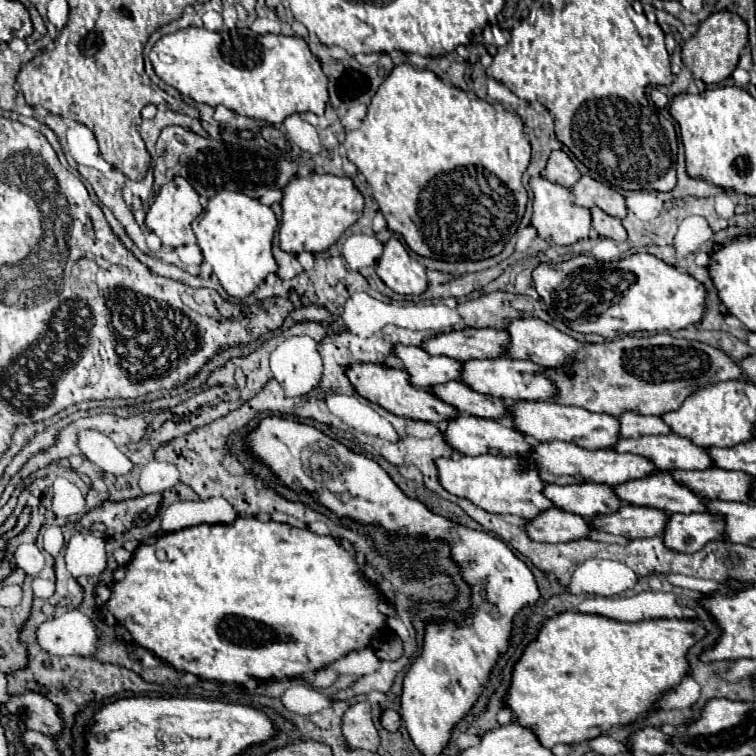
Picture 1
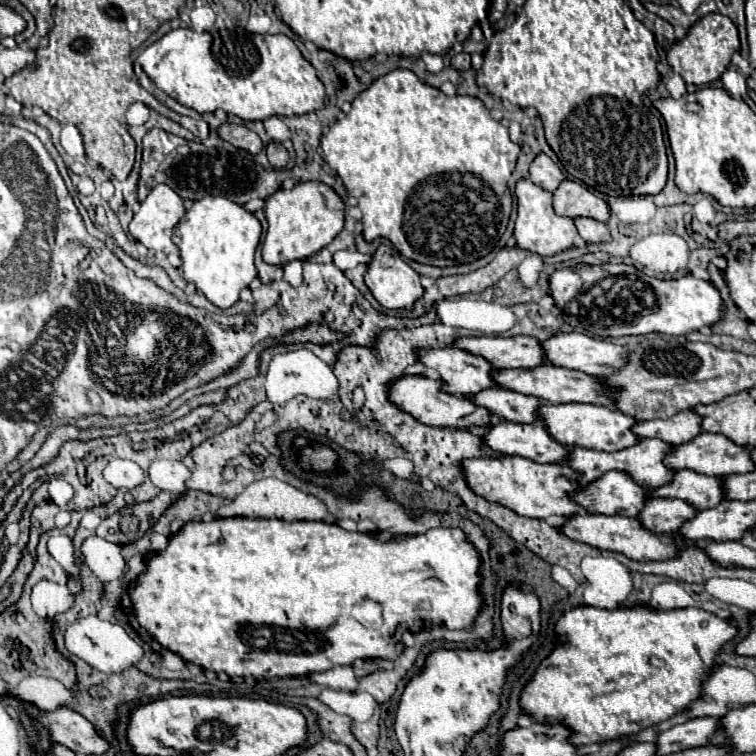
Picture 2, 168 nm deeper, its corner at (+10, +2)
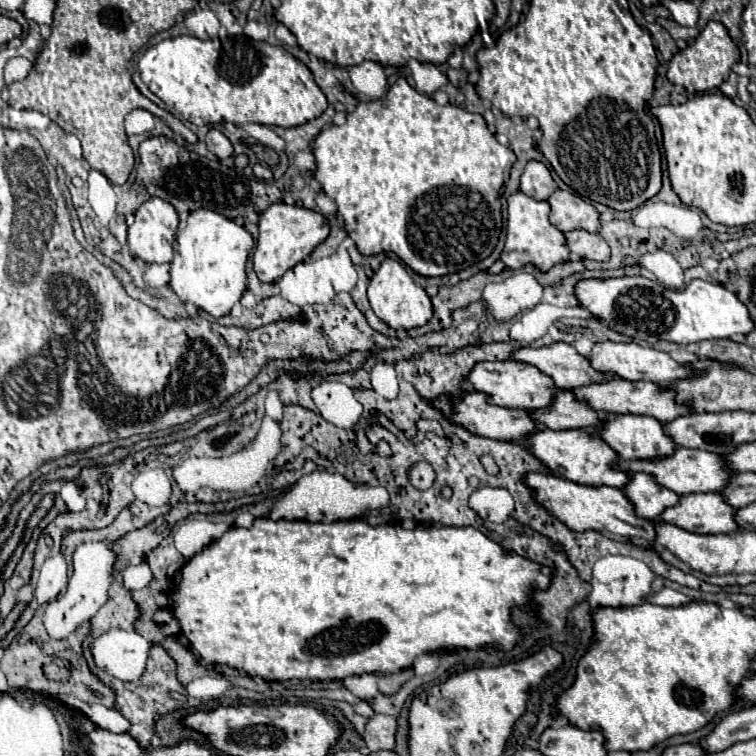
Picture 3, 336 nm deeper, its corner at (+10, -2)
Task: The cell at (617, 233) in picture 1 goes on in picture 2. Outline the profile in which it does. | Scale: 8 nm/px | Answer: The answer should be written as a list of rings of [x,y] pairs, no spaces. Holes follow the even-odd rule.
[[[576,217],[574,225],[576,225],[578,233],[582,235],[582,239],[586,243],[606,243],[606,241],[612,241],[612,235],[610,235],[606,223],[602,223],[602,221],[596,221],[596,219],[590,219],[590,217]]]

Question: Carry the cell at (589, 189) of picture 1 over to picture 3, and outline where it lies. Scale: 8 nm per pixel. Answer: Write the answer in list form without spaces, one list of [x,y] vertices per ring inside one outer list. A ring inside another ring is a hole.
[[[558,189],[550,195],[548,203],[552,207],[550,223],[558,227],[562,233],[568,233],[574,229],[596,233],[600,229],[598,211],[594,209],[594,205],[586,203],[582,197]]]

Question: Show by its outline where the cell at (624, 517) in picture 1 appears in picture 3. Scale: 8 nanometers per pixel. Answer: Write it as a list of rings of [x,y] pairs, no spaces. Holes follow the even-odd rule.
[[[706,493],[706,495],[688,495],[680,497],[680,503],[668,507],[660,519],[682,527],[692,533],[734,533],[738,523],[734,521],[736,507],[728,505],[724,495]]]

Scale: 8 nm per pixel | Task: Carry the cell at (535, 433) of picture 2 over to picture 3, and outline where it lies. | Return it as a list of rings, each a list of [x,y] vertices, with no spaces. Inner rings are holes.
[[[542,429],[528,437],[526,445],[548,469],[552,469],[556,475],[570,479],[574,483],[590,485],[590,487],[624,487],[630,479],[628,471],[614,469],[616,463],[620,463],[618,453],[596,433],[588,429],[570,429],[570,431],[552,431]]]

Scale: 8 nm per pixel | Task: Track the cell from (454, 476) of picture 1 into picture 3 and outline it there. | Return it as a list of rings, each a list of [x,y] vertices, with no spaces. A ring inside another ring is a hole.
[[[534,473],[526,477],[526,483],[538,491],[538,503],[546,507],[552,515],[558,515],[572,531],[600,531],[612,533],[630,541],[652,543],[656,539],[656,529],[652,519],[642,519],[636,515],[632,501],[626,497],[622,489],[616,487],[582,487],[580,483],[570,483],[568,479],[556,475]]]

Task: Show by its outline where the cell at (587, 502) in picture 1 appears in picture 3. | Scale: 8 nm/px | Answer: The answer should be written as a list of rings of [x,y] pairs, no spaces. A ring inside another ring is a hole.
[[[634,473],[630,483],[624,487],[626,495],[634,499],[634,507],[638,515],[646,519],[656,519],[664,513],[664,509],[678,505],[680,495],[656,483],[654,475],[650,473]]]

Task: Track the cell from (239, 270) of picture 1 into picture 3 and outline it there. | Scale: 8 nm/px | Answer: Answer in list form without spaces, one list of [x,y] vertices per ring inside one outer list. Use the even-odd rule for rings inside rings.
[[[194,211],[176,233],[176,253],[170,263],[170,287],[186,305],[192,303],[212,317],[222,317],[246,291],[246,261],[254,247],[252,235],[216,211]]]

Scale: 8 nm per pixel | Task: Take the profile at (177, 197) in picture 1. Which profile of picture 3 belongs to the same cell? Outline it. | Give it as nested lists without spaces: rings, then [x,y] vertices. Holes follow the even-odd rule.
[[[152,197],[138,207],[134,217],[134,223],[128,227],[128,247],[132,255],[142,259],[144,263],[170,263],[174,233],[178,227],[178,215],[174,207],[170,207],[170,203],[166,203],[164,199]]]

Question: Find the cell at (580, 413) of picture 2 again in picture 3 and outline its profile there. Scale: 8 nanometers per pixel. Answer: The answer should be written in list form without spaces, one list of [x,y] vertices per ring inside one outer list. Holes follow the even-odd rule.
[[[616,415],[606,417],[606,427],[598,431],[614,451],[626,461],[664,459],[674,455],[678,445],[666,435],[664,425],[654,417]]]

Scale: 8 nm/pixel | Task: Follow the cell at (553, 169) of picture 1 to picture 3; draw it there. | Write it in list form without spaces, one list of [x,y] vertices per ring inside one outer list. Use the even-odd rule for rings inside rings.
[[[530,161],[522,173],[520,191],[536,201],[544,201],[556,191],[556,183],[544,163]]]

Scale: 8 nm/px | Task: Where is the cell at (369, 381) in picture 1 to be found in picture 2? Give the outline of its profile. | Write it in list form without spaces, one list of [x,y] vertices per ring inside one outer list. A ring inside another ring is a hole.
[[[404,375],[392,381],[390,389],[388,389],[388,401],[398,407],[400,411],[412,415],[416,421],[424,423],[424,425],[432,425],[432,427],[456,427],[456,429],[464,429],[464,427],[486,427],[490,421],[490,413],[484,407],[474,405],[468,397],[454,397],[448,395],[444,391],[440,391],[442,383],[428,379],[424,375]]]

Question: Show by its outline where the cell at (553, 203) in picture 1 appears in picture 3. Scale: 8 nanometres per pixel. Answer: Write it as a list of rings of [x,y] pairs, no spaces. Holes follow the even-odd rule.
[[[516,191],[508,197],[508,227],[506,227],[506,243],[500,255],[506,269],[522,269],[526,265],[534,265],[540,271],[548,271],[558,263],[568,261],[566,239],[564,233],[558,231],[550,221],[550,205],[548,201],[534,201],[522,191]]]

